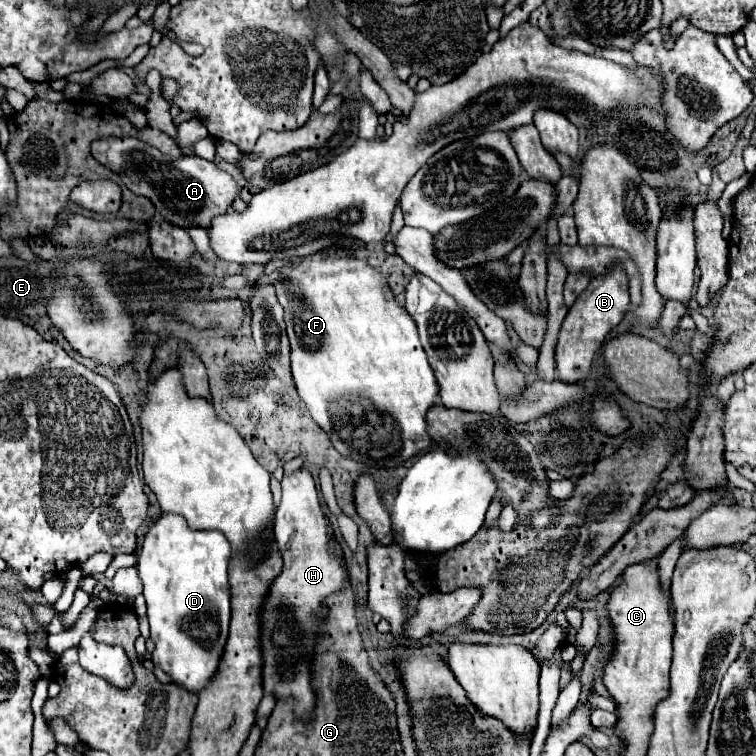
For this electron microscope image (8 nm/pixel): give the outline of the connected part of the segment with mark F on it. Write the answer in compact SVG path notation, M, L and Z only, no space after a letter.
M333 248L333 256L329 256L327 250L321 250L311 256L305 256L295 266L283 266L283 268L275 270L273 274L269 274L269 282L275 284L279 304L285 308L285 324L287 324L287 334L291 340L291 372L293 372L293 380L297 384L297 392L299 392L301 400L307 404L313 420L319 426L323 426L323 430L329 434L335 450L351 456L357 462L365 462L369 468L393 468L393 466L403 464L405 460L413 458L419 450L421 452L427 450L431 444L431 438L425 432L425 414L437 402L439 386L437 386L433 370L427 362L427 354L419 342L417 324L409 316L409 312L403 306L399 306L399 302L395 300L395 294L391 292L385 274L377 272L365 260L357 260L353 256L343 254L339 248Z

